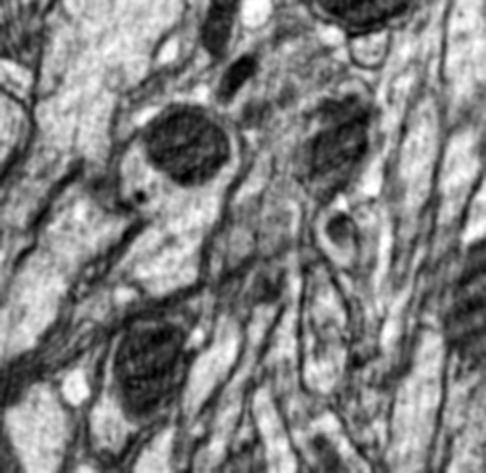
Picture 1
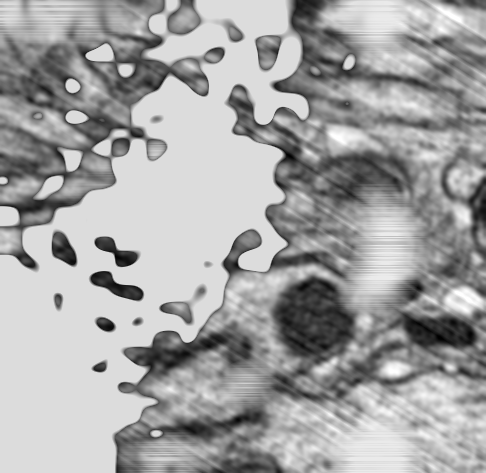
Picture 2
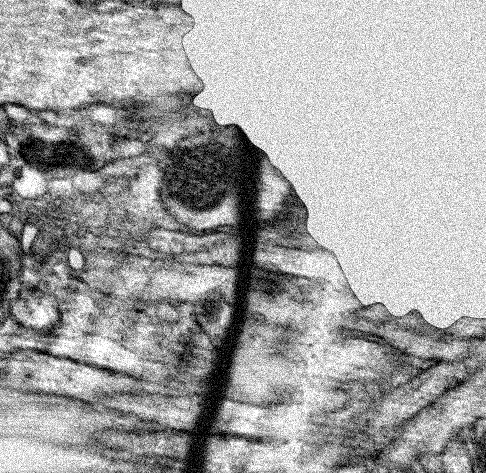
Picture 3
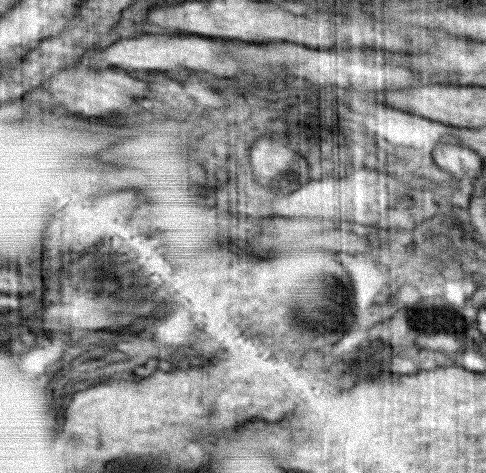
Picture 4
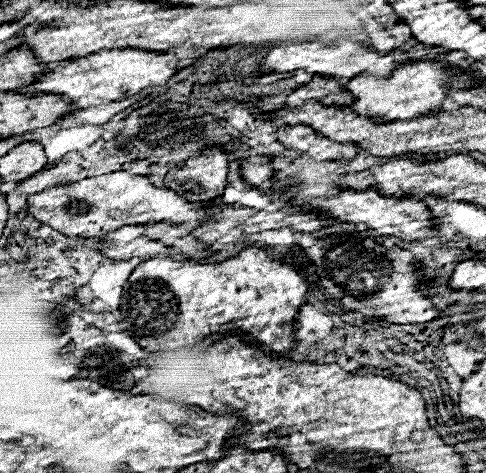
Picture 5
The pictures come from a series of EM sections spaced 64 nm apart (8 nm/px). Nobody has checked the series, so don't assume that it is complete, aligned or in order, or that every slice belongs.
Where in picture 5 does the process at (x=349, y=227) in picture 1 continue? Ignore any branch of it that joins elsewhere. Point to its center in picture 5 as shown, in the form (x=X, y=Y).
(x=203, y=177)

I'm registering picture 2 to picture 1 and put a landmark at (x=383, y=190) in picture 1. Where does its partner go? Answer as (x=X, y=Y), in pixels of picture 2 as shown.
(x=335, y=120)

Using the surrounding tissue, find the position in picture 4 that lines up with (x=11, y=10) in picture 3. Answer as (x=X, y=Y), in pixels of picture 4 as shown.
(x=481, y=466)

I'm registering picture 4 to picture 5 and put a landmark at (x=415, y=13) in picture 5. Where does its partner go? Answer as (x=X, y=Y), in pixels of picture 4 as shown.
(x=63, y=7)

